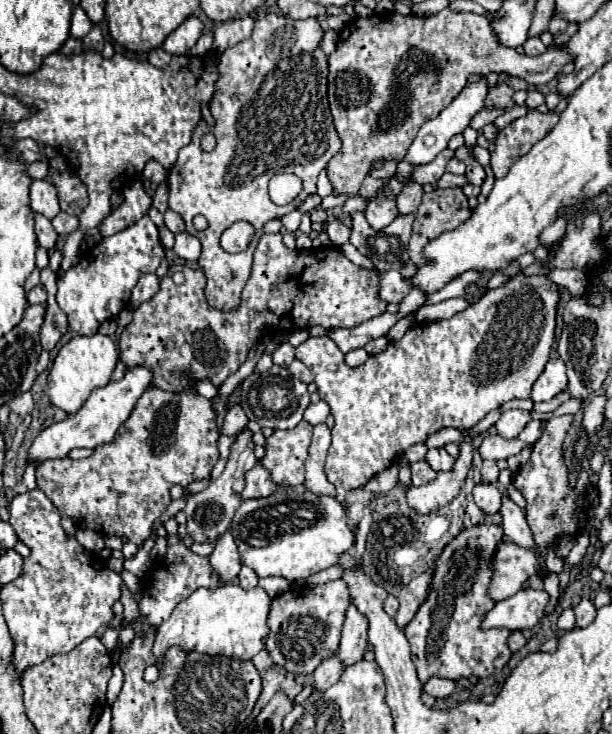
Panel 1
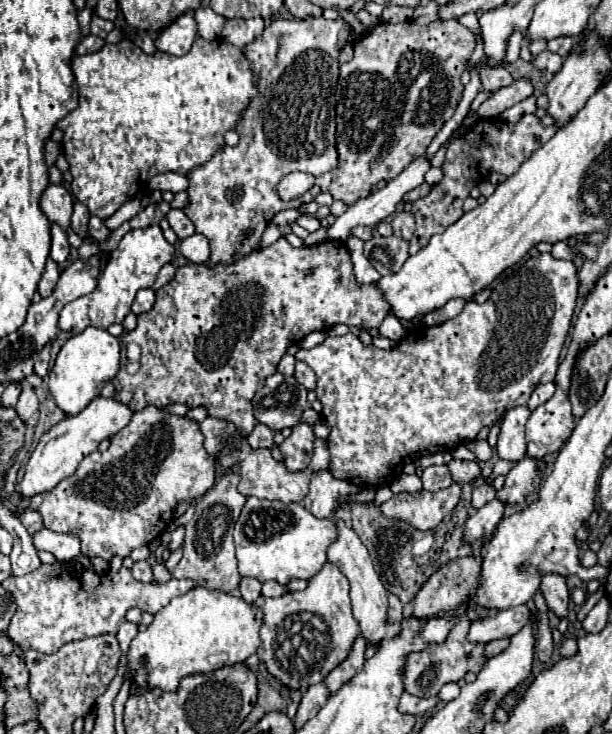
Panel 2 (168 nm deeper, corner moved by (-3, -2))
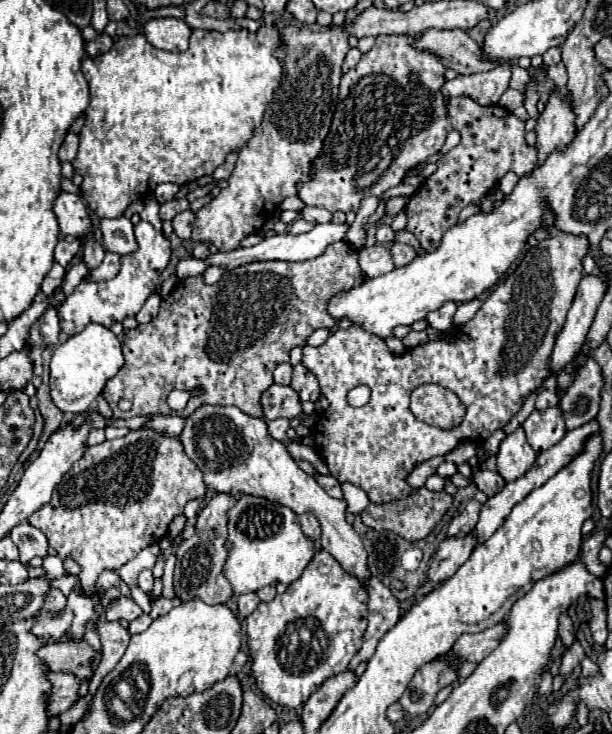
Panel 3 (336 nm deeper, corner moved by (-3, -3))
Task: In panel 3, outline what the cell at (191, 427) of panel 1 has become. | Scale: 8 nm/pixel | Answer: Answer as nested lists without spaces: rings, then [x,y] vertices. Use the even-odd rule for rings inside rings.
[[[139,429],[129,431],[121,439],[89,447],[79,463],[75,463],[55,487],[53,499],[27,521],[47,535],[59,557],[71,557],[81,565],[81,587],[87,595],[93,595],[97,577],[103,569],[119,569],[143,547],[159,543],[167,535],[167,527],[173,517],[183,513],[187,501],[205,497],[205,491],[207,485],[203,483],[203,473],[195,467],[195,463],[191,463],[191,459],[187,459],[179,437],[169,437],[155,429]]]

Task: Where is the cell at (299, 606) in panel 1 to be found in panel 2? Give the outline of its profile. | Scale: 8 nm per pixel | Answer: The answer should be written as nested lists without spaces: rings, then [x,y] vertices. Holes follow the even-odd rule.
[[[331,562],[309,578],[305,590],[285,592],[279,598],[259,596],[255,600],[255,608],[263,614],[263,624],[259,628],[261,646],[257,648],[257,656],[265,664],[267,672],[281,686],[291,690],[323,682],[323,678],[349,656],[353,642],[361,634],[359,622],[351,612],[349,582]]]

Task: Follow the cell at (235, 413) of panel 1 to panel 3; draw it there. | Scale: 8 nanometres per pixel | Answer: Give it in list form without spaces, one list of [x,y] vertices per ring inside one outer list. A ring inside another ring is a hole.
[[[337,241],[337,243],[331,243],[325,253],[317,259],[311,259],[311,261],[301,261],[301,263],[289,263],[289,261],[259,261],[259,263],[249,263],[249,265],[243,265],[235,271],[227,271],[221,281],[217,285],[205,285],[203,283],[203,275],[197,275],[197,277],[191,277],[191,279],[183,279],[179,281],[179,285],[171,291],[171,295],[167,299],[161,301],[161,309],[159,309],[159,315],[147,323],[147,325],[139,325],[137,329],[131,329],[131,331],[125,331],[125,337],[123,337],[123,355],[125,355],[125,365],[123,369],[107,381],[105,389],[103,389],[103,397],[107,399],[107,403],[111,405],[113,409],[113,417],[115,419],[129,419],[129,417],[135,417],[135,415],[181,415],[181,417],[187,417],[191,415],[191,411],[203,407],[203,405],[233,405],[233,407],[239,407],[243,413],[247,415],[255,415],[259,419],[263,419],[263,409],[261,409],[261,403],[259,403],[259,397],[261,393],[273,385],[273,369],[277,367],[277,363],[283,363],[283,361],[289,361],[289,351],[293,347],[303,347],[305,345],[305,339],[315,331],[315,329],[331,329],[335,327],[335,319],[331,319],[327,315],[327,303],[339,295],[339,291],[349,291],[351,287],[357,287],[359,285],[359,257],[357,257],[357,249],[345,241]],[[173,389],[181,389],[181,391],[193,391],[193,389],[201,389],[203,393],[195,395],[189,399],[187,407],[179,413],[179,411],[173,411],[169,409],[167,405],[167,395],[173,391]],[[121,399],[127,399],[131,401],[131,409],[129,411],[121,411],[119,409],[119,401]]]

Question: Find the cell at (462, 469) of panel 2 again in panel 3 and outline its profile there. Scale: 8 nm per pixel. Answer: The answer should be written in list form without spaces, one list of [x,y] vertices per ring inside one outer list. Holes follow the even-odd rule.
[[[479,469],[471,475],[471,481],[477,485],[477,489],[485,491],[489,497],[493,497],[495,493],[499,493],[505,485],[505,479],[497,473],[497,471],[489,471],[489,469]]]

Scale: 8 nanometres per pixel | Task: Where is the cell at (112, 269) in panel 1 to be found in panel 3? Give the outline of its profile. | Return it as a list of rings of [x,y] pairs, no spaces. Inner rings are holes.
[[[139,221],[135,225],[135,239],[137,249],[131,255],[121,255],[121,269],[115,279],[101,281],[101,283],[81,283],[71,297],[65,299],[65,303],[59,309],[59,319],[69,321],[75,325],[77,331],[83,331],[89,323],[99,323],[103,327],[111,327],[117,321],[123,321],[125,317],[135,317],[145,299],[157,289],[161,283],[161,271],[167,267],[171,259],[171,243],[161,233],[153,229],[151,223]]]

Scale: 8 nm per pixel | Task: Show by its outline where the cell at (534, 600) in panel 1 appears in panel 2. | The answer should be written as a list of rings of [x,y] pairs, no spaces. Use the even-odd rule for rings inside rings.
[[[521,604],[515,608],[501,610],[495,618],[477,620],[471,624],[467,638],[475,644],[489,644],[491,640],[509,638],[523,628],[523,622],[527,622],[527,610],[529,606]]]

